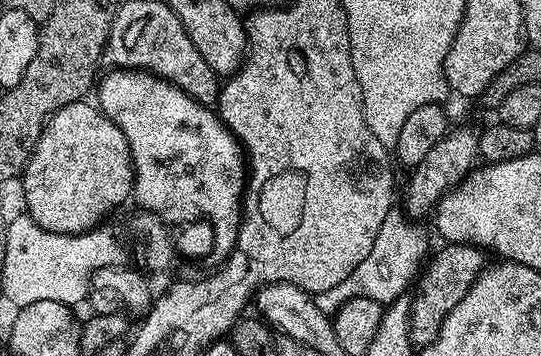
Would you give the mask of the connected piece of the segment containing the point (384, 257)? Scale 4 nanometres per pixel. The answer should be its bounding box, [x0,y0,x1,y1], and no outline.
[315,210,427,314]

